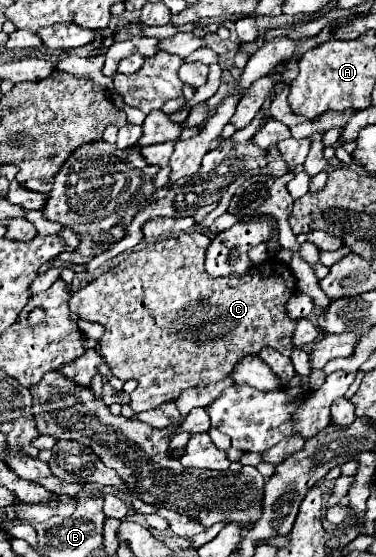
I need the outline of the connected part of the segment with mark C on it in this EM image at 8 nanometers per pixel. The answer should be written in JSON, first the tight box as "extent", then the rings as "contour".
{"extent":[70,231,297,413],"contour":[[[200,231],[150,243],[130,251],[118,267],[102,273],[70,299],[70,309],[78,311],[80,319],[104,325],[104,335],[98,343],[112,373],[122,381],[138,381],[136,391],[130,393],[130,407],[136,413],[176,401],[188,387],[200,387],[228,377],[242,357],[258,355],[264,347],[272,347],[288,357],[294,349],[290,339],[296,319],[286,315],[286,301],[297,290],[290,267],[278,259],[266,259],[260,265],[252,265],[246,275],[214,279],[204,269],[206,249],[208,235]]]}

